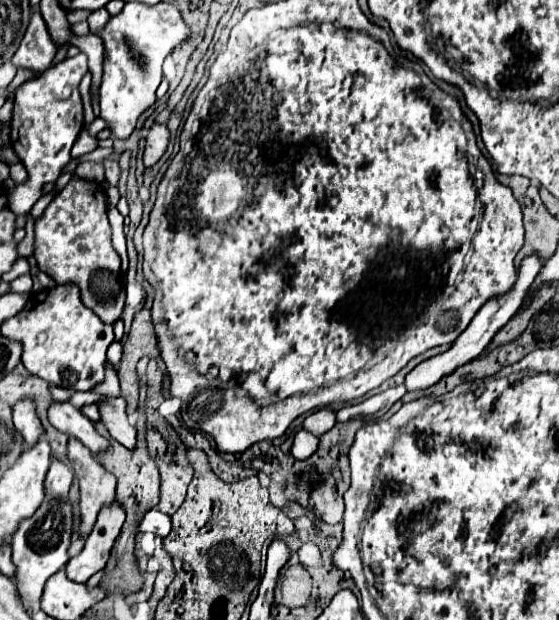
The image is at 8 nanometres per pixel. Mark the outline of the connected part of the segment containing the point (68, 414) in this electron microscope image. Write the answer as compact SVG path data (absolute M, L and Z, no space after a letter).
M51 402L47 416L57 430L81 440L91 452L99 452L107 448L107 440L97 434L97 430L93 428L93 422L69 402Z

